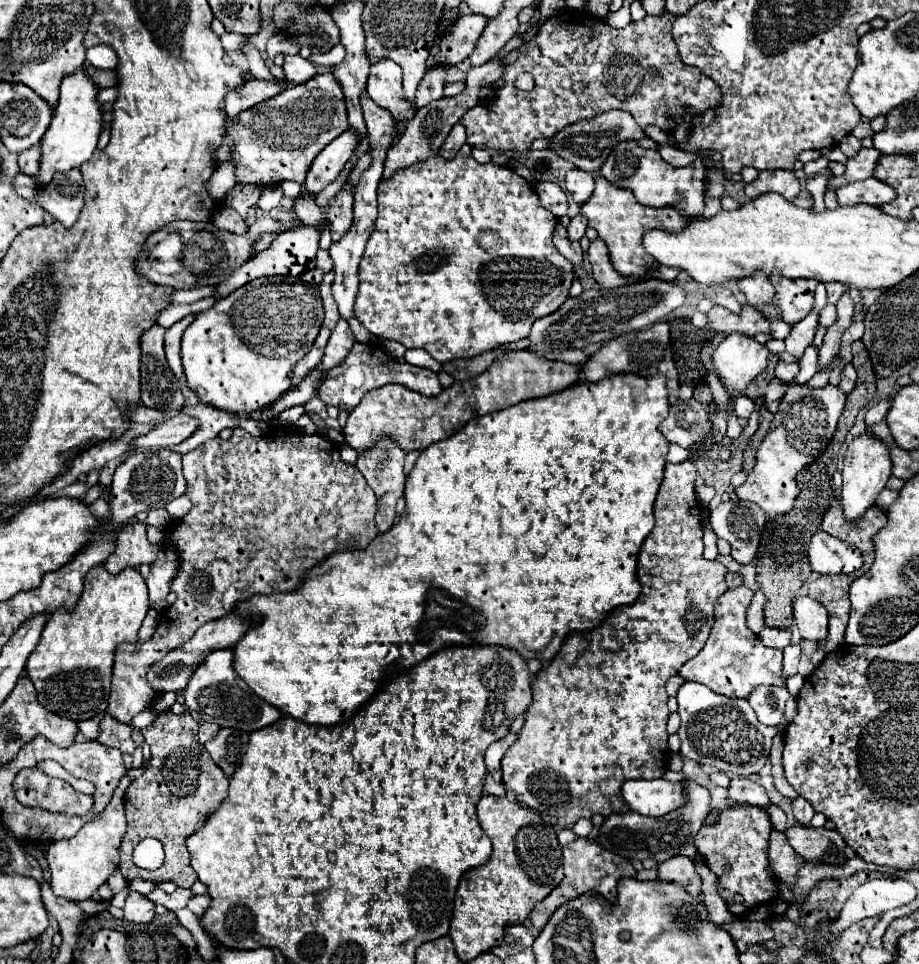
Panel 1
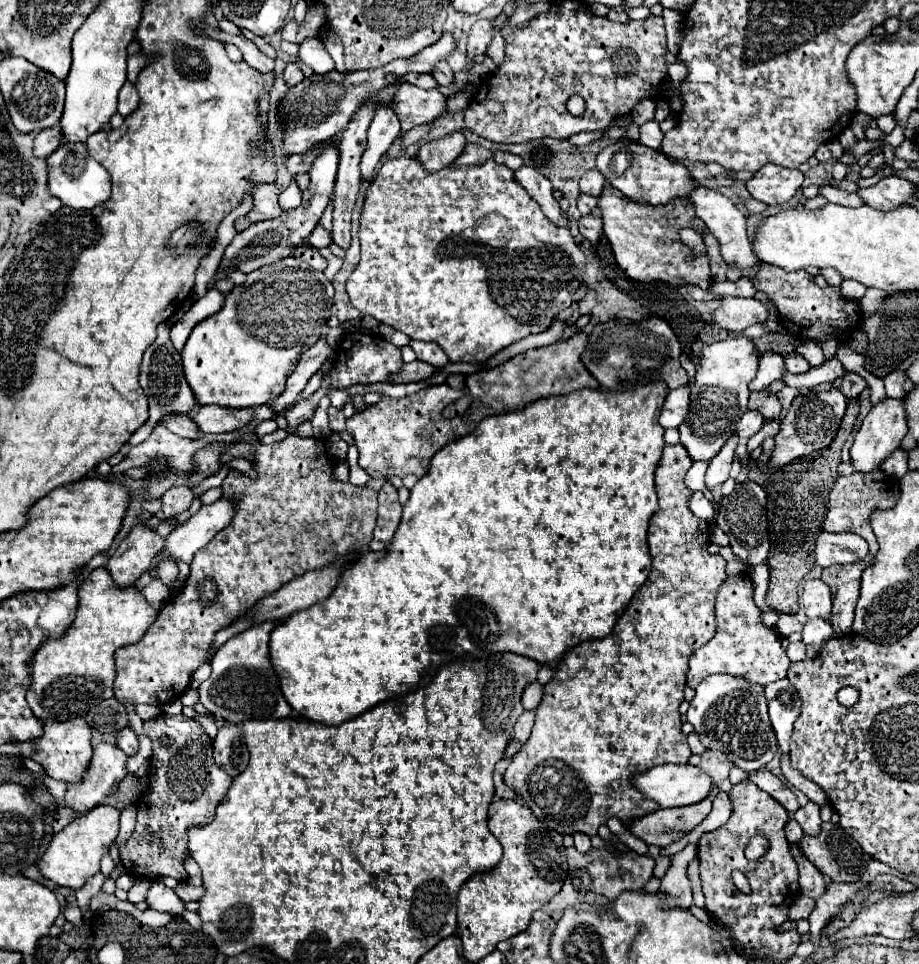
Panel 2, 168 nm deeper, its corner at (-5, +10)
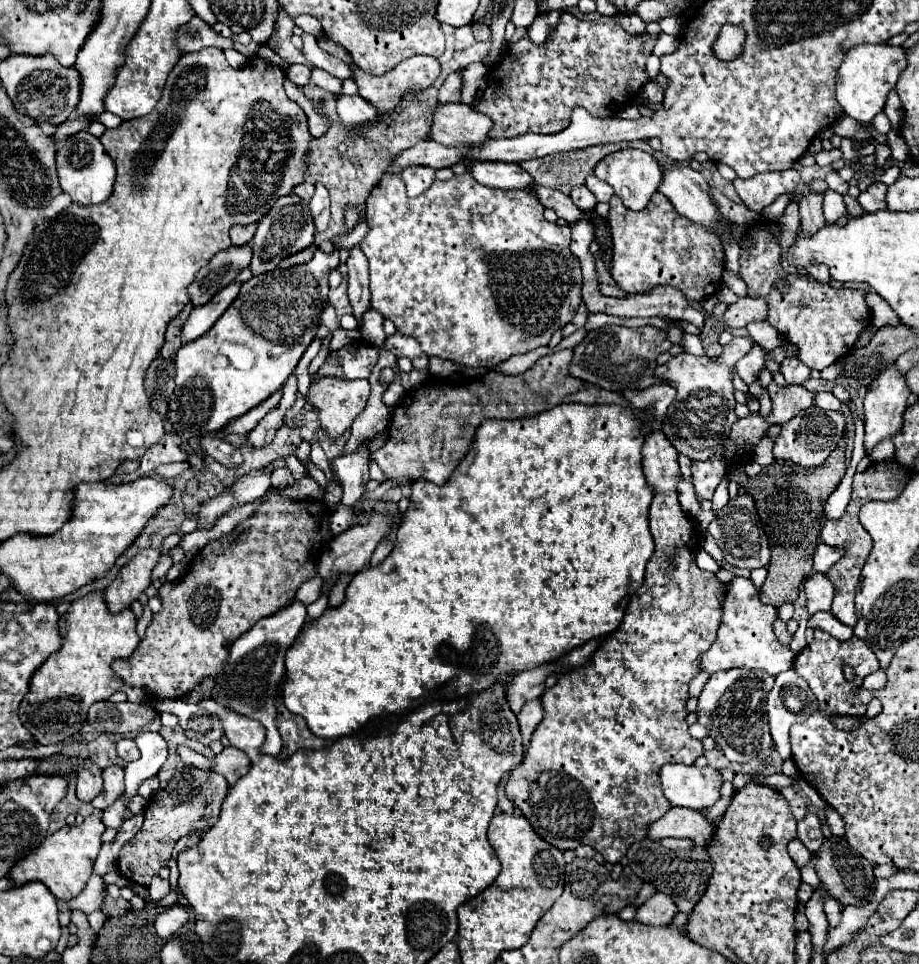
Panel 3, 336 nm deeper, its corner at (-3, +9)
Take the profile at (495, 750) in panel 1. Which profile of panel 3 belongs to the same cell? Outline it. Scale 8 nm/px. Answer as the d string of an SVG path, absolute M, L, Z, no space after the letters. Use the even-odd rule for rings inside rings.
M535 699L535 701L529 701L517 715L517 721L519 721L519 727L521 727L521 735L523 735L523 745L527 747L529 745L529 739L531 739L531 733L535 731L535 727L541 723L543 719L543 707L541 707L541 701Z

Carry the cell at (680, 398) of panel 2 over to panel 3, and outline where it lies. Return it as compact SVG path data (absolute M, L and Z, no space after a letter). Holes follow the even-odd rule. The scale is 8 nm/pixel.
M661 383L661 385L649 387L649 389L643 389L643 391L629 391L629 389L627 389L623 395L625 395L625 399L627 399L633 407L637 407L637 409L655 405L655 417L657 417L659 421L663 421L665 415L667 415L669 405L675 401L675 393L677 393L677 391L675 391L671 385Z

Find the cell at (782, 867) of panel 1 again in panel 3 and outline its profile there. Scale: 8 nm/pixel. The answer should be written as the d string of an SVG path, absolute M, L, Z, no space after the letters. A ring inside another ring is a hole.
M827 891L823 893L823 909L825 909L825 915L827 915L827 919L829 919L829 925L833 927L833 925L837 925L839 923L839 913L841 913L841 905L839 905L839 901L835 901Z

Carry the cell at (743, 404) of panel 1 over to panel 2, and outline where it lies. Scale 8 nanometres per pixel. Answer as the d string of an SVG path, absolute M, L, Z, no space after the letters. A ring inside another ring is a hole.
M774 352L762 354L759 359L757 376L749 382L749 390L755 392L755 390L761 390L761 388L767 388L771 382L781 380L783 372L785 372L785 365L780 354Z

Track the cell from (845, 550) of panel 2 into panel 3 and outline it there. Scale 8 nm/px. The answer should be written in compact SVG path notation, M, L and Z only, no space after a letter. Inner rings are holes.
M821 543L821 545L815 549L815 557L813 557L813 571L827 573L827 571L829 571L829 567L831 567L831 565L835 565L843 555L845 555L845 553L843 553L843 549Z

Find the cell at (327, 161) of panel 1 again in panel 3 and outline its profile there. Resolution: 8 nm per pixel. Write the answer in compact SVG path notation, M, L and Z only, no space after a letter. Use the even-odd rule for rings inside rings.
M233 245L225 251L219 251L209 265L205 265L195 281L189 285L189 297L193 305L205 305L215 293L227 287L245 267L251 265L253 247L251 245Z

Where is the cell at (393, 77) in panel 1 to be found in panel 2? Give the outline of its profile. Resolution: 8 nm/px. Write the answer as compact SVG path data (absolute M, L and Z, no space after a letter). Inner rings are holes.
M399 84L393 110L399 116L401 130L407 132L419 124L441 118L447 110L447 96L439 90L421 90L413 84Z

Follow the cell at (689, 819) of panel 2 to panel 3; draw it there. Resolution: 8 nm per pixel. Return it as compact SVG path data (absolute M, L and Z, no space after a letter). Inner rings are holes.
M671 807L661 819L647 827L647 837L651 841L661 841L665 837L689 837L701 847L709 841L709 833L713 833L713 827L705 821L701 811L685 807Z

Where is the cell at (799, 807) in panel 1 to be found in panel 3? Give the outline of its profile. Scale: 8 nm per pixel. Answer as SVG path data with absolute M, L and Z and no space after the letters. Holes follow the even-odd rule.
M807 813L799 823L797 823L797 837L807 845L811 853L815 853L821 843L823 843L823 833L821 833L821 823L815 813Z

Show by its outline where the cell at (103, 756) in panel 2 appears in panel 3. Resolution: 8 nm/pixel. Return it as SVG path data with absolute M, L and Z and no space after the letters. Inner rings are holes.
M109 765L103 769L103 791L91 801L99 811L109 807L123 793L123 769L119 765Z

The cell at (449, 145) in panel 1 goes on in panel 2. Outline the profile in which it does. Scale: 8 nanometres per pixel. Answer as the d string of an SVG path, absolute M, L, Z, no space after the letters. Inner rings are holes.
M453 132L441 140L433 140L421 146L417 152L417 160L427 168L425 172L439 172L449 166L465 148L465 138L461 132Z

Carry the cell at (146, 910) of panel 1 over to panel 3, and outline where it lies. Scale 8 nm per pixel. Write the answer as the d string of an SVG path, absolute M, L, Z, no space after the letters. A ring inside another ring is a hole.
M159 875L153 877L153 881L151 881L151 885L149 885L149 895L151 895L151 899L153 899L153 901L161 901L167 893L169 893L169 881L161 879Z

